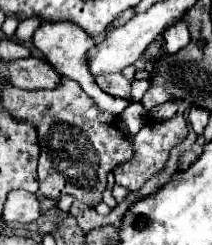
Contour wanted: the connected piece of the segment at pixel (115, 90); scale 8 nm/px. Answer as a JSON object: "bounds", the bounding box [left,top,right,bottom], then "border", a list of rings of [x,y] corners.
{"bounds":[94,74,130,98],"border":[[[98,74],[94,76],[96,84],[110,96],[120,96],[120,98],[128,98],[130,96],[130,82],[120,74]]]}

